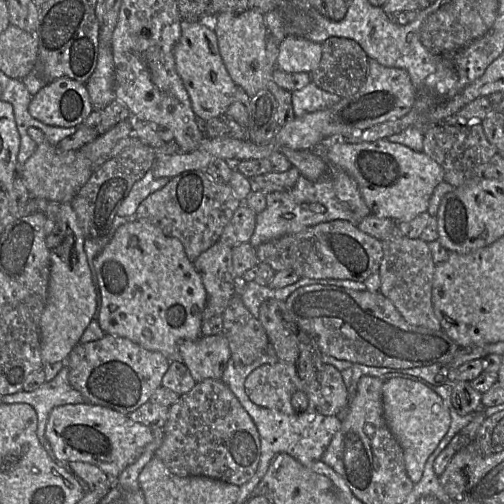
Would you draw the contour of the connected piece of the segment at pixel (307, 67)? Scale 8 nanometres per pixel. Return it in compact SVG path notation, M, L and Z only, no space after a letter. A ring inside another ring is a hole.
M287 35L278 47L276 68L289 73L310 73L322 57L322 45L301 36Z

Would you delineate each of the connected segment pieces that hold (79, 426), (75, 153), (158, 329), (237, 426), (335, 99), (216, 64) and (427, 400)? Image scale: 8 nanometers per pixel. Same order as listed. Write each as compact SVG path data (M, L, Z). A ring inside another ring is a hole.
M90 403L57 406L49 414L45 437L56 458L63 462L80 461L100 468L110 480L110 489L120 473L142 454L153 440L153 431L133 422L128 415Z
M134 119L123 120L113 126L94 141L77 150L63 151L52 145L38 128L30 127L28 134L37 144L33 155L21 167L17 163L17 174L27 187L30 197L46 199L60 203L71 203L79 190L88 182L92 174L109 159L109 154L116 143L131 135Z
M133 218L115 231L110 242L96 257L94 267L102 298L102 306L100 309L98 323L105 334L127 338L146 350L162 353L170 361L179 359L178 347L183 341L196 340L201 337L202 315L207 300L206 290L201 276L196 271L193 263L187 258L184 246L177 238L165 235L159 227L151 223L139 221L136 218Z
M206 379L181 395L178 401L169 407L169 416L163 431L164 438L155 452L155 457L176 476L203 476L240 487L254 476L258 468L261 455L258 430L252 418L222 380Z
M312 81L300 90L292 92L295 117L324 110L338 103L342 98L315 85Z
M207 22L182 23L181 36L173 56L175 68L189 95L192 109L203 122L223 115L233 102L237 85L230 77L219 53L217 36Z
M403 378L384 381L382 397L386 424L403 450L407 475L416 484L422 478L427 459L450 427L450 411L431 388Z

